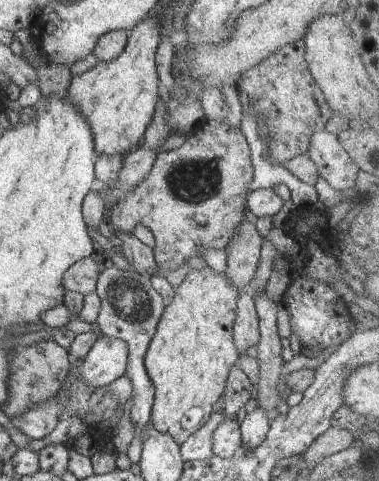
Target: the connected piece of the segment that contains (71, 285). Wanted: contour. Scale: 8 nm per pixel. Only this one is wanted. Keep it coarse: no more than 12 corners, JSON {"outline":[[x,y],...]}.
{"outline":[[88,256],[63,277],[66,291],[85,296],[97,291],[101,271]]}

